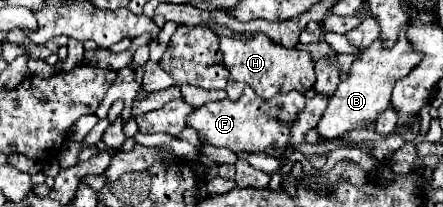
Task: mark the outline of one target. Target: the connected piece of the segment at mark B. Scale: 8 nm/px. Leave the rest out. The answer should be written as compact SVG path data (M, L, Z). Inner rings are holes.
M404 24L400 28L398 40L394 42L392 48L386 48L384 42L378 38L358 54L358 58L350 66L348 78L340 82L340 86L336 88L334 96L328 102L326 112L322 114L322 120L316 126L320 136L324 136L326 140L336 140L350 130L358 130L362 126L362 122L376 122L378 112L382 112L390 106L390 98L392 98L396 80L406 76L424 58L424 54L416 52L412 42L406 38L408 28L410 28L408 24Z

